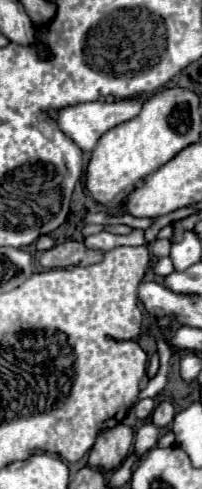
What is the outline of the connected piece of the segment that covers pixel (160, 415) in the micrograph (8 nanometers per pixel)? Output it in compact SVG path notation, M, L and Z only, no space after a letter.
M163 401L163 403L161 403L159 407L155 407L155 411L153 411L153 425L159 427L159 429L165 429L165 427L173 421L173 417L175 417L173 405L167 403L167 401Z

